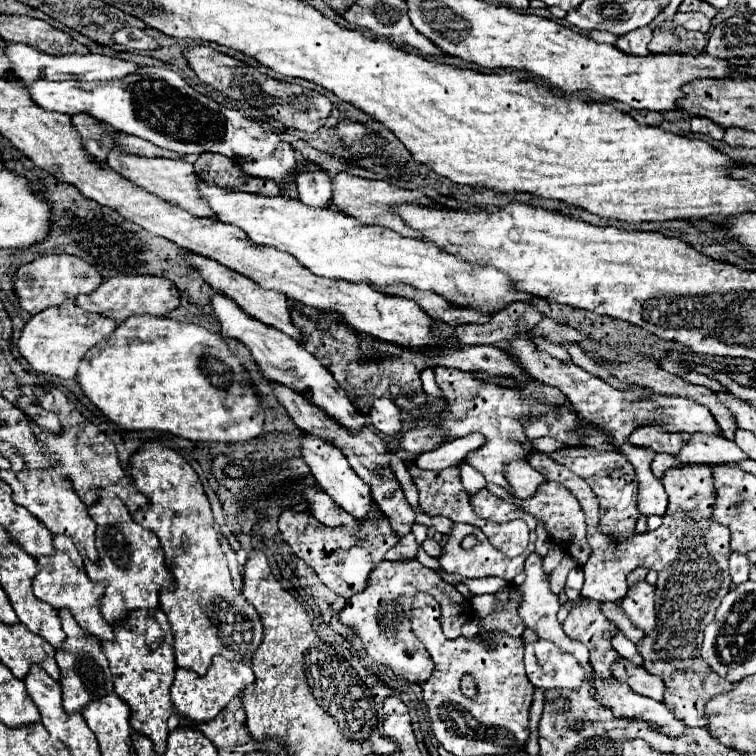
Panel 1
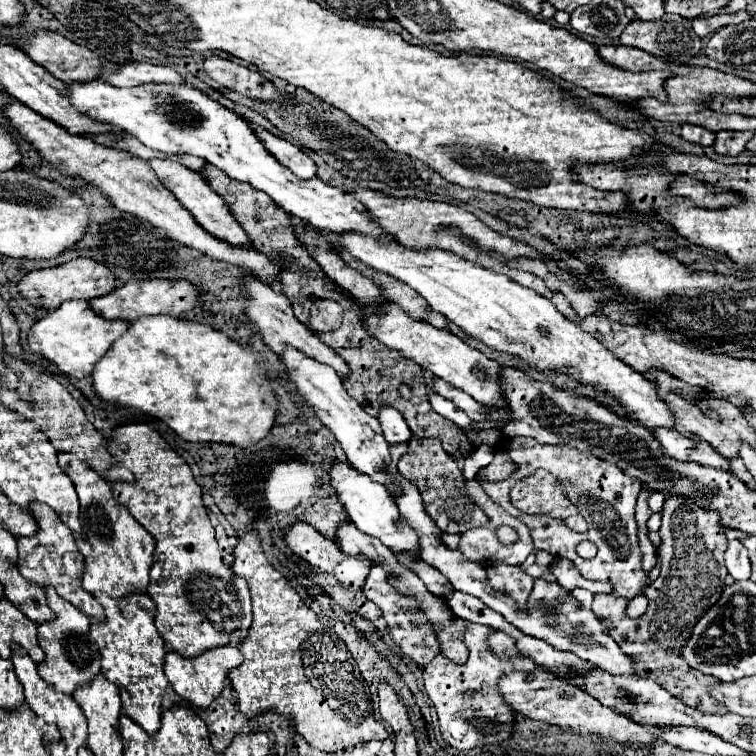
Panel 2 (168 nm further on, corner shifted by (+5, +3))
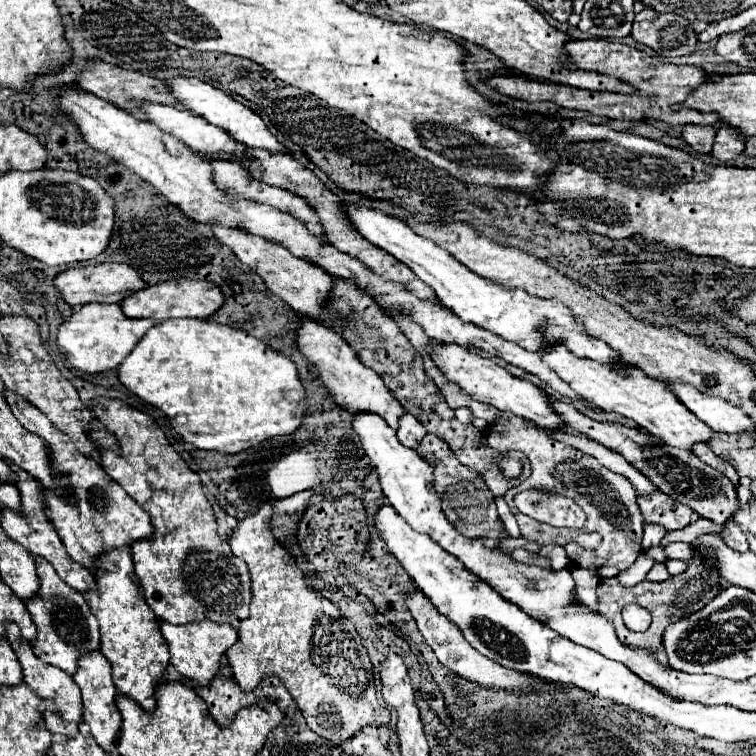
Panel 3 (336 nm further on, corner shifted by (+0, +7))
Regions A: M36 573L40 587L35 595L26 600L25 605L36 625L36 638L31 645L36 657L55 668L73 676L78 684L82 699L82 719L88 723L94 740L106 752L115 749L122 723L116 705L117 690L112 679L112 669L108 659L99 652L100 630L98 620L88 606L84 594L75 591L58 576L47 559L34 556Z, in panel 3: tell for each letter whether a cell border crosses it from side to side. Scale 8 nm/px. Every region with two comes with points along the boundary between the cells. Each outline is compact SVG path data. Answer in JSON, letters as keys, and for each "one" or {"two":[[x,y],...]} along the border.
{"A":{"two":[[98,650],[83,653],[77,659],[73,675]]}}

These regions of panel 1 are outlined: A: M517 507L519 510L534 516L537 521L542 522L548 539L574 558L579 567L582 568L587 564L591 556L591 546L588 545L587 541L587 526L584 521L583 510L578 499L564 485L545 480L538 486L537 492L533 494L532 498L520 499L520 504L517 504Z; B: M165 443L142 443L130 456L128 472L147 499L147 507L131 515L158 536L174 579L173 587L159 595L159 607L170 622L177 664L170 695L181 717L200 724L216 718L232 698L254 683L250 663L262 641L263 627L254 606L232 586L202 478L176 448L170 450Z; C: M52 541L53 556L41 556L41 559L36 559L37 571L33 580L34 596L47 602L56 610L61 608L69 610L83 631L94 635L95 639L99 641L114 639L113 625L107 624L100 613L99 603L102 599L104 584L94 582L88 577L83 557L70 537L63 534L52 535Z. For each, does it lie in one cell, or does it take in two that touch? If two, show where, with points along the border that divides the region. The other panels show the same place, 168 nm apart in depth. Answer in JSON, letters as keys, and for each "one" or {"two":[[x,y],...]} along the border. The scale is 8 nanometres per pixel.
{"A":"one","B":{"two":[[249,664],[244,661],[227,659],[217,654],[201,675],[185,667],[177,667]]},"C":"one"}

